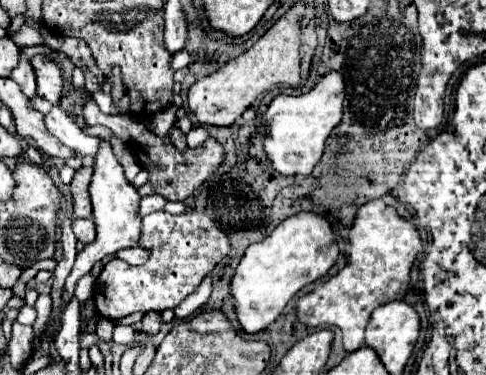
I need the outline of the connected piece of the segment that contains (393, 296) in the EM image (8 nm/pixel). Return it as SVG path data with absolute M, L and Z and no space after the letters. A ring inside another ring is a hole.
M381 199L367 201L357 209L353 227L349 231L347 265L327 283L317 285L311 293L299 297L297 319L307 327L339 327L343 333L345 351L357 351L363 347L365 325L373 309L389 301L403 299L409 285L409 271L419 249L419 233L407 219L403 219L393 207L387 207Z

